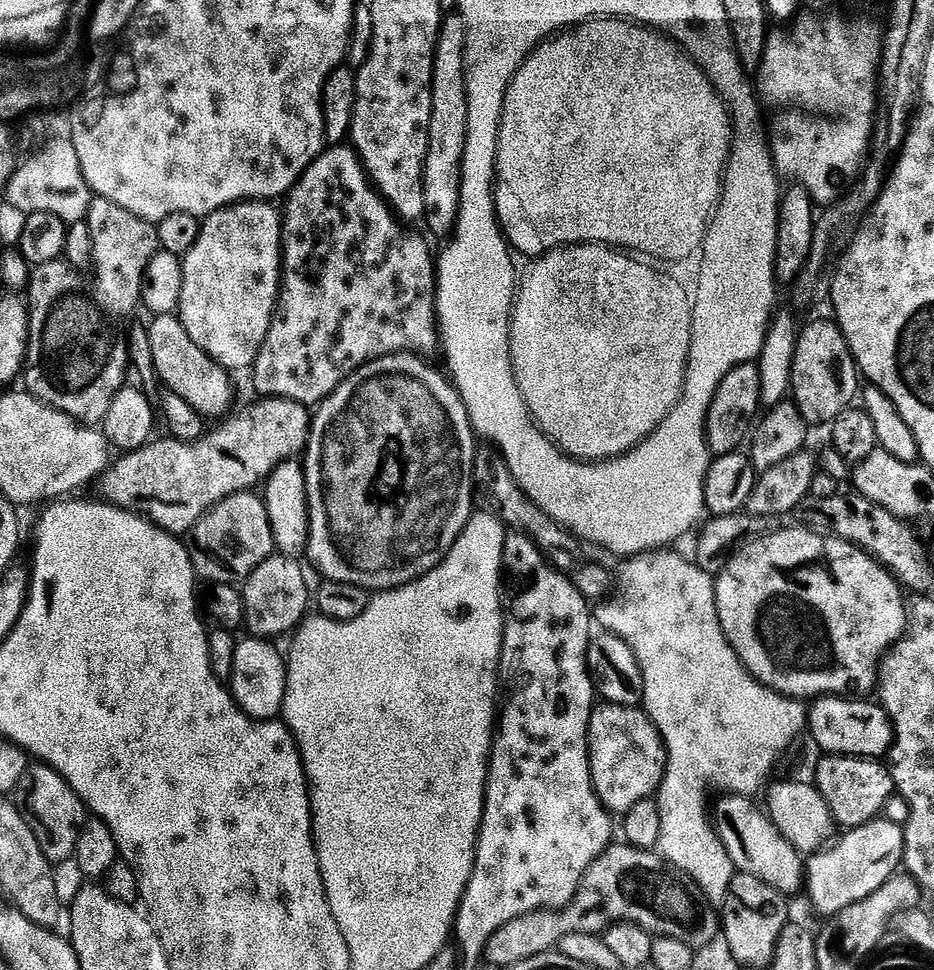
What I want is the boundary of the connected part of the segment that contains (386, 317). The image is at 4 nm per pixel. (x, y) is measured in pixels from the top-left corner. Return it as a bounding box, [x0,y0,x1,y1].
[250,146,442,406]

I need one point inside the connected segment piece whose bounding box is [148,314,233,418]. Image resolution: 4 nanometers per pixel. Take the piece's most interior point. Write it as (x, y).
(186, 369)

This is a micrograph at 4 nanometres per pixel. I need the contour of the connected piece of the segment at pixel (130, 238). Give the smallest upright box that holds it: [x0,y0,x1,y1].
[86,196,161,318]

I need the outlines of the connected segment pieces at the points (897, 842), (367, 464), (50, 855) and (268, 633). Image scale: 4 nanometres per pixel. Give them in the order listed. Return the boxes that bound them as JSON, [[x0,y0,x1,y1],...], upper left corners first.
[[806,818,906,918],[306,362,478,590],[18,762,86,866],[242,554,310,638]]

